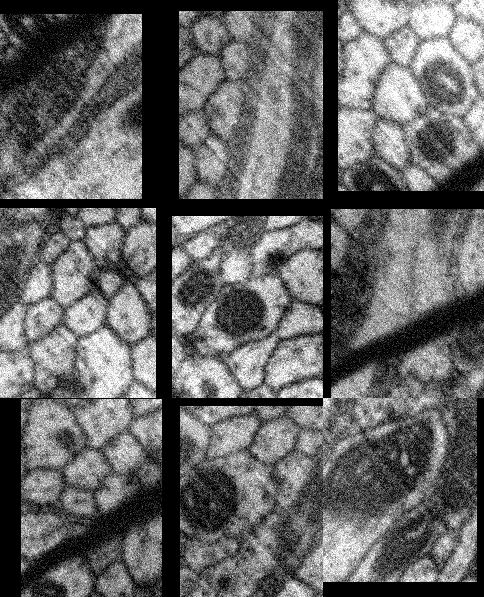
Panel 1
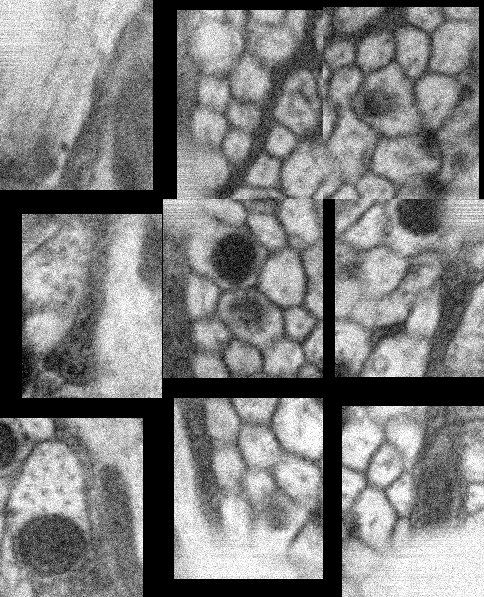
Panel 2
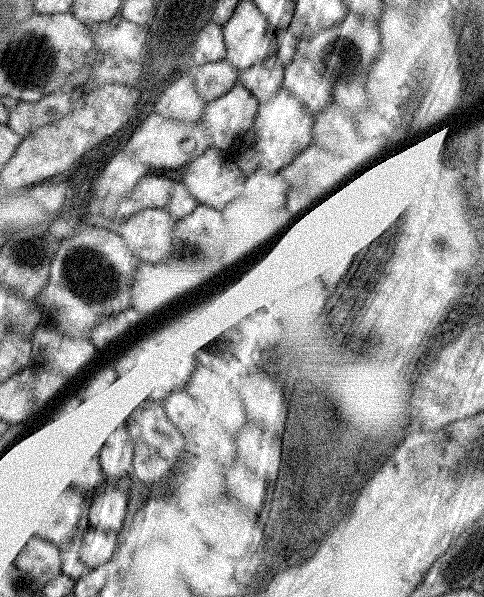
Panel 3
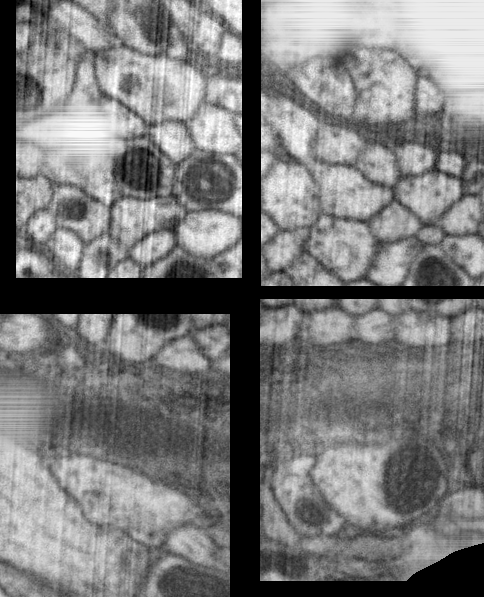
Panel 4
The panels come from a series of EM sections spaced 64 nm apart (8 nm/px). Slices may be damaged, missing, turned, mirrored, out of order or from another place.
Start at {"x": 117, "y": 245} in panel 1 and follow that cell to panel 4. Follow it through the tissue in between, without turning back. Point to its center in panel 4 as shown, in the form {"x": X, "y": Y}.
{"x": 464, "y": 218}

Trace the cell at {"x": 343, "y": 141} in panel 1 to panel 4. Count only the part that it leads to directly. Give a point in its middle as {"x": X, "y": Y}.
{"x": 129, "y": 221}

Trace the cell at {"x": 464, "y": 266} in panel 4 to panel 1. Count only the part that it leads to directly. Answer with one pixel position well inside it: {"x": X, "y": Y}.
{"x": 147, "y": 247}

